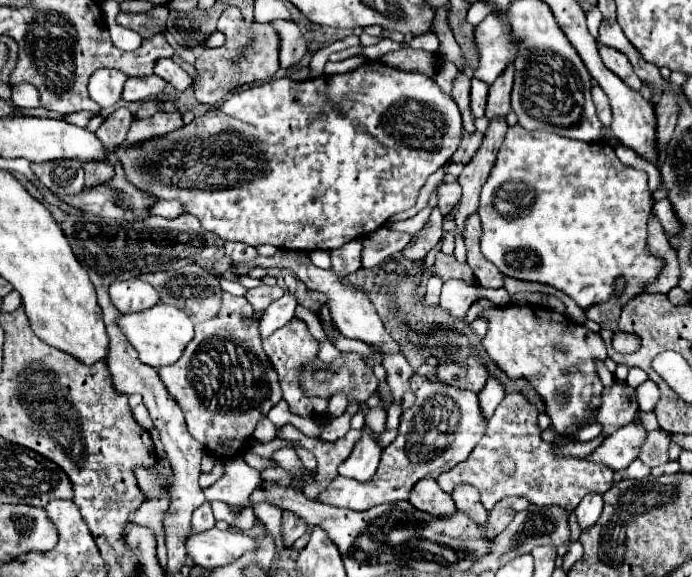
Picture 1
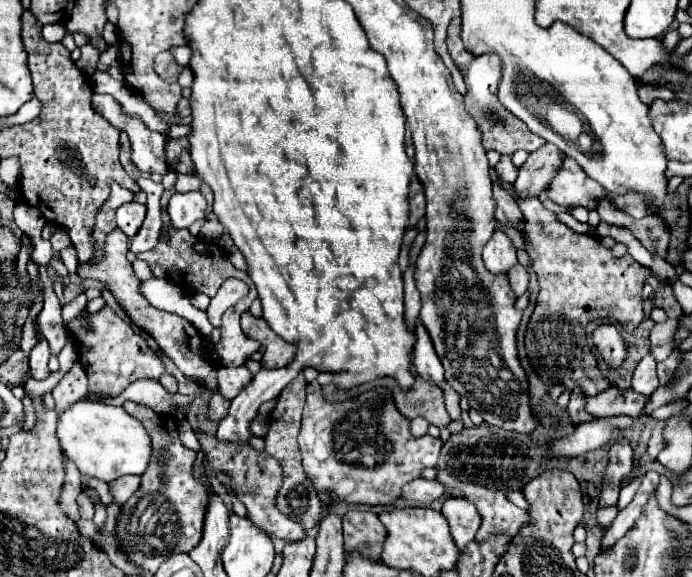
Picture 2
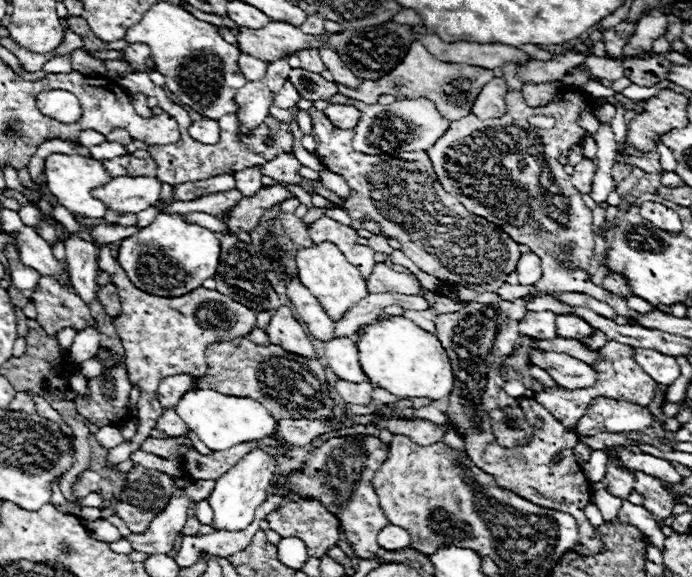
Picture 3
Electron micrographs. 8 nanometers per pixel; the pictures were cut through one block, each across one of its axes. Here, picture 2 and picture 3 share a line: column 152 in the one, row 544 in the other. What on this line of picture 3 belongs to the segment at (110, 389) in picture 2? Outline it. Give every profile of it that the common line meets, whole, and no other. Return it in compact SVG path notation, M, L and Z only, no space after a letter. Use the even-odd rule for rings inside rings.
M346 436L330 438L318 450L308 454L304 466L292 474L292 492L300 492L306 498L322 502L340 522L358 558L376 558L378 532L388 526L388 518L380 508L380 500L374 492L372 478L380 468L380 462L386 460L388 446L374 436Z

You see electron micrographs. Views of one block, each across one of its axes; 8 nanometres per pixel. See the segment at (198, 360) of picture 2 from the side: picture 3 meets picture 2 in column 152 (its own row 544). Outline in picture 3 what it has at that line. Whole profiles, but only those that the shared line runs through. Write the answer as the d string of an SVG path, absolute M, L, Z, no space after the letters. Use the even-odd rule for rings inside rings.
M288 500L280 508L272 510L268 514L270 530L274 530L281 537L296 536L306 542L308 554L314 558L322 558L332 546L338 546L340 540L340 522L334 518L332 512L328 512L320 502L316 500Z

